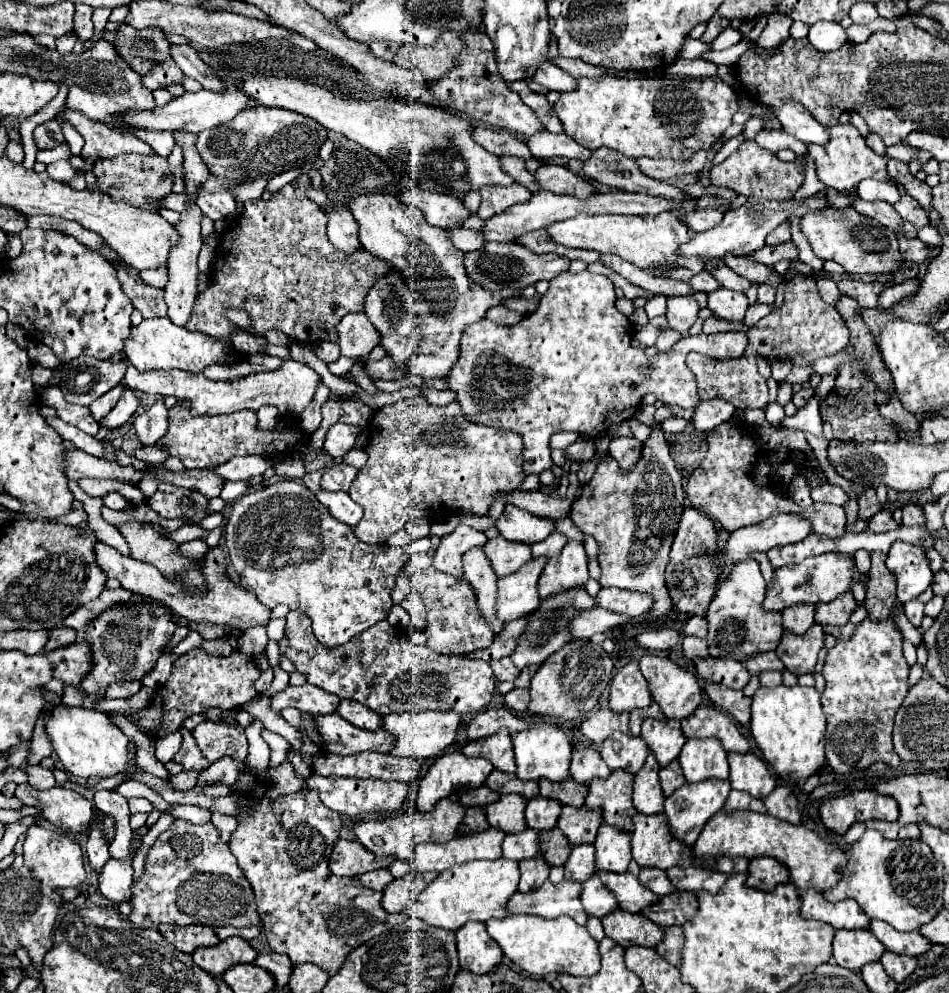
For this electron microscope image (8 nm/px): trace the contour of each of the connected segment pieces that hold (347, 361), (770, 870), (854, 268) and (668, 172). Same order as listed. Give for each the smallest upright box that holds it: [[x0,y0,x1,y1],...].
[[328,356,366,376],[746,856,790,892],[800,208,902,274],[638,144,716,180]]

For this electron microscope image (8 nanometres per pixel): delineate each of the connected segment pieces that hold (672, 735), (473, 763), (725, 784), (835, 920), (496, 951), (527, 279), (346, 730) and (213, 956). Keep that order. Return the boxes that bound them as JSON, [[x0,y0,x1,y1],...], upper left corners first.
[[640,718,686,766],[418,750,494,812],[664,780,730,846],[800,890,870,928],[456,922,502,974],[464,242,570,292],[312,712,392,756],[192,936,256,976]]

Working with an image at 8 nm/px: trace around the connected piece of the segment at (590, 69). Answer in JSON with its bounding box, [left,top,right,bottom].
[554,56,606,78]

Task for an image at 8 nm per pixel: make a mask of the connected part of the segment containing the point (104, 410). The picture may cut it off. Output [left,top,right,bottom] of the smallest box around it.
[90,384,126,420]

